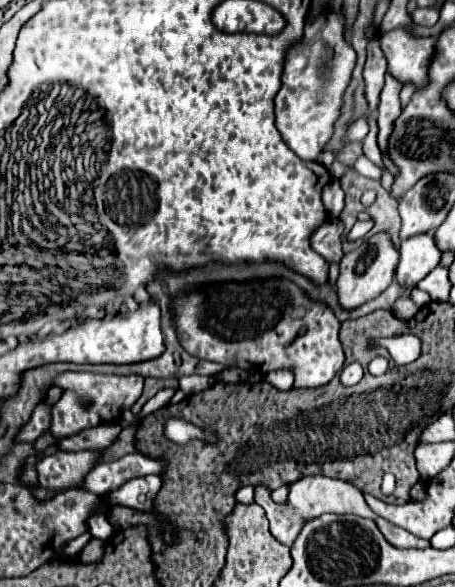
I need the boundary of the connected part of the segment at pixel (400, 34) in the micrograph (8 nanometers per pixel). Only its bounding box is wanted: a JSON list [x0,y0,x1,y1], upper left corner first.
[381,29,437,87]

